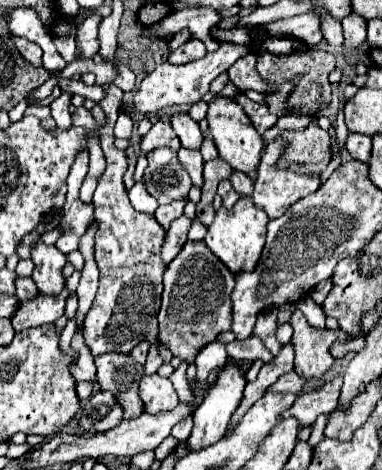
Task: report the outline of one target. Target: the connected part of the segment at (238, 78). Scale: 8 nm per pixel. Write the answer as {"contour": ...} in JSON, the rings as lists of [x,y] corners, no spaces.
{"contour":[[[246,54],[242,56],[232,68],[228,68],[230,82],[234,82],[242,92],[246,90],[258,90],[258,92],[268,92],[268,84],[260,78],[256,72],[256,56]]]}

